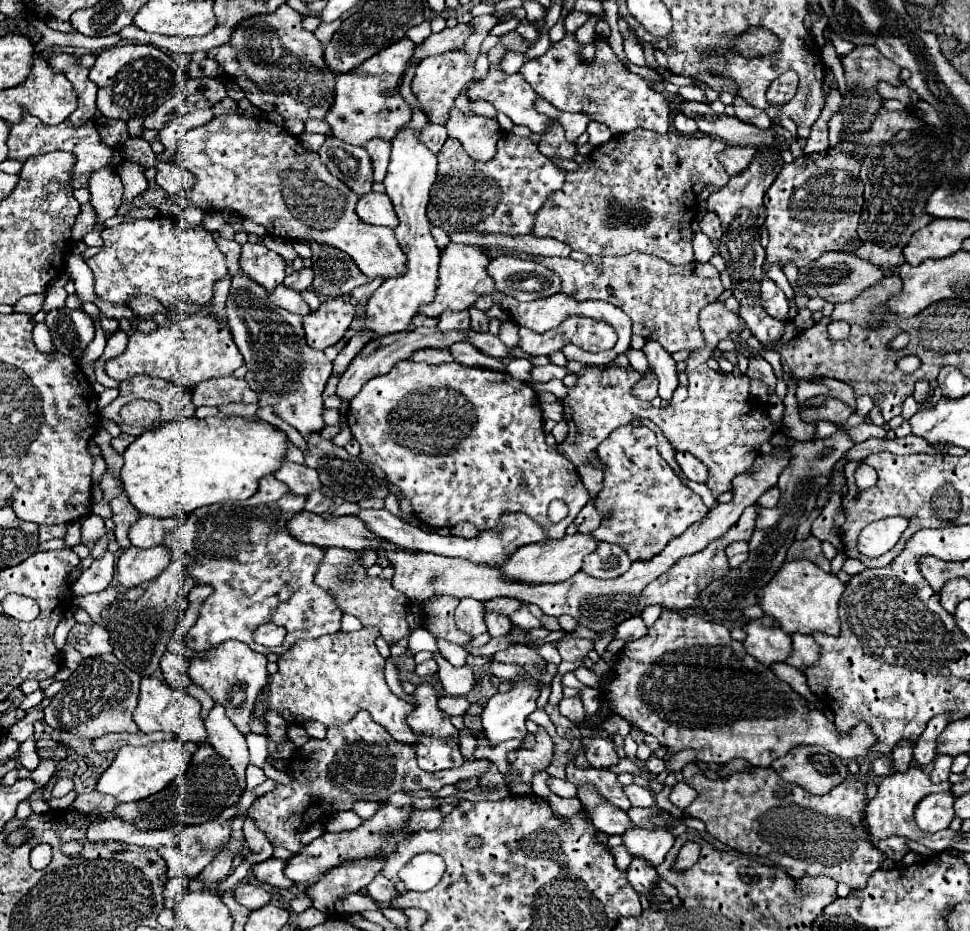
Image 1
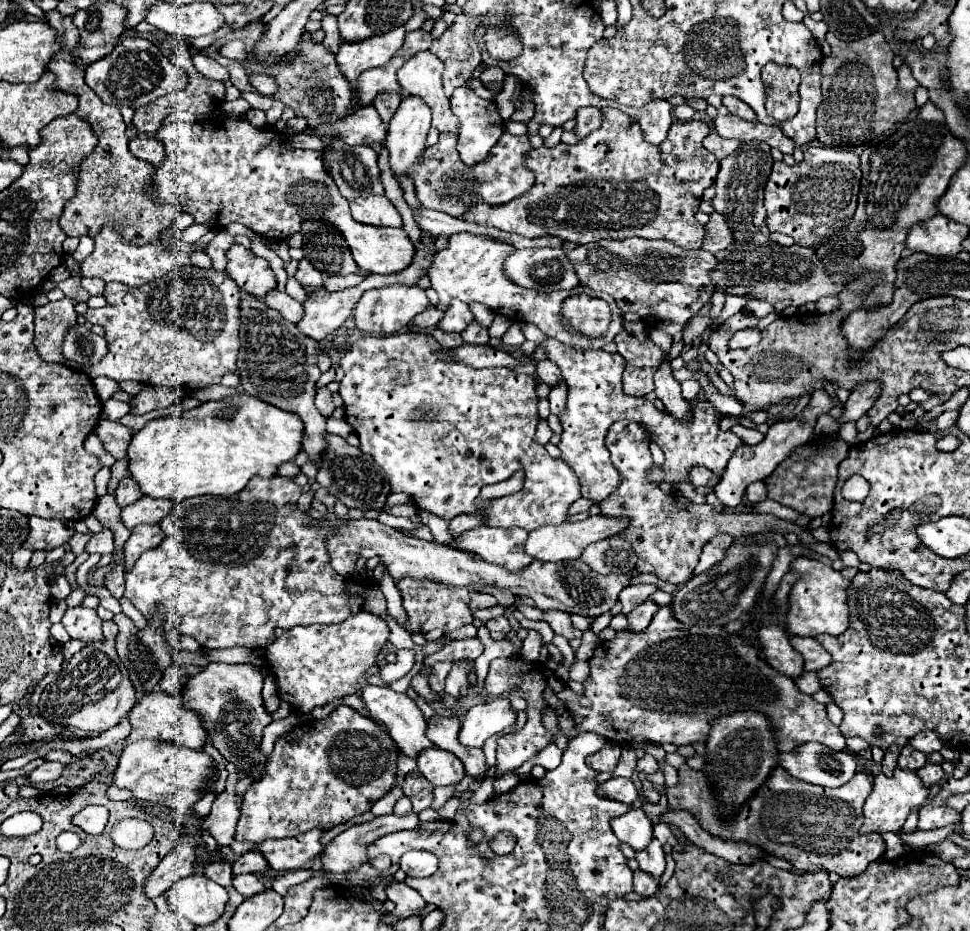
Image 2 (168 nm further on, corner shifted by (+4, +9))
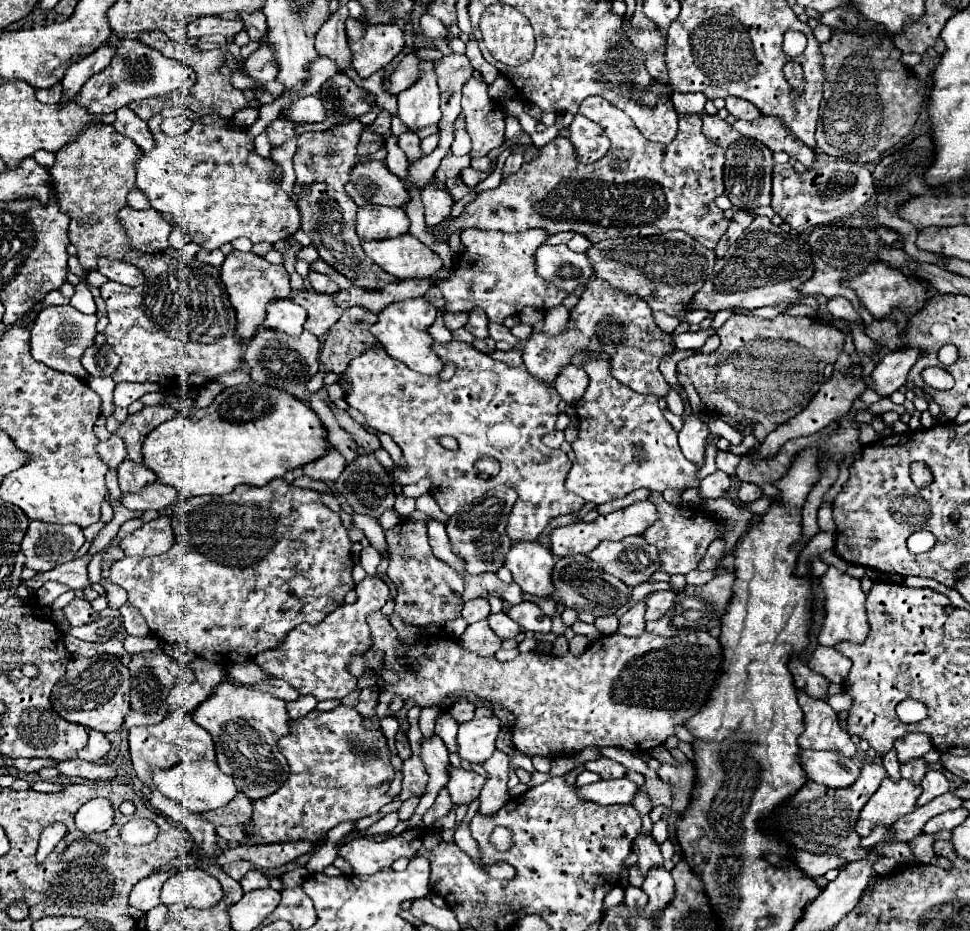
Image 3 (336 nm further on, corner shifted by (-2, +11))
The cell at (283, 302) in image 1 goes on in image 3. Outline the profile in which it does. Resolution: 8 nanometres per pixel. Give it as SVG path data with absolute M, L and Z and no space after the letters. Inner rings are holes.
M280 299L268 305L264 327L282 331L286 335L300 335L304 331L304 321L306 313L304 309L300 309L300 305L290 299Z

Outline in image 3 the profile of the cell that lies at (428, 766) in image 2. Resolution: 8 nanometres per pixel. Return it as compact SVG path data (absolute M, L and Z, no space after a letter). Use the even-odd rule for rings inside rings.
M452 767L448 791L450 791L454 805L468 805L474 799L478 799L480 789L484 787L484 781L478 781L478 777L482 777L482 775L474 773L474 771Z

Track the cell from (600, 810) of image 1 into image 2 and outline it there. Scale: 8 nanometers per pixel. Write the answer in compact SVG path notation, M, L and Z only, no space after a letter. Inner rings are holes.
M630 807L628 813L612 819L612 831L620 841L628 843L636 851L644 849L652 839L650 819L642 809L634 809L634 807Z

